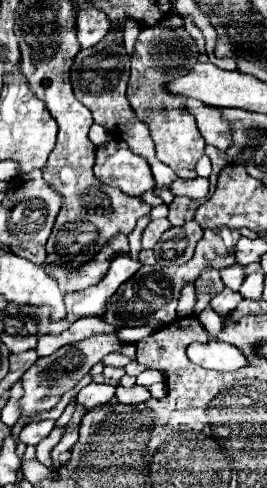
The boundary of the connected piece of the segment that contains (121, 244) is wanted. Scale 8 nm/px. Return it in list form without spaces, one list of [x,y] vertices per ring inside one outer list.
[[[118,234],[116,238],[112,238],[96,254],[96,258],[90,260],[88,264],[84,264],[82,268],[68,270],[68,268],[60,268],[60,266],[50,266],[50,276],[58,282],[58,286],[64,294],[84,290],[84,288],[96,286],[104,278],[104,274],[108,272],[110,262],[118,254],[128,254],[128,238],[124,234]]]

